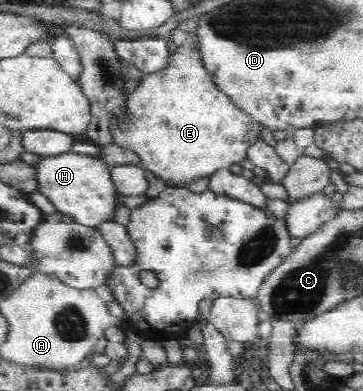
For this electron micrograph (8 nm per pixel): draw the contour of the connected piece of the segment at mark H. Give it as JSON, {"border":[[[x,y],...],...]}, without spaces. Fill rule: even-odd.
{"border":[[[75,151],[63,155],[41,157],[36,165],[40,192],[54,204],[57,211],[70,215],[74,223],[98,228],[103,223],[115,223],[115,211],[123,196],[115,185],[112,166],[101,158]]]}

